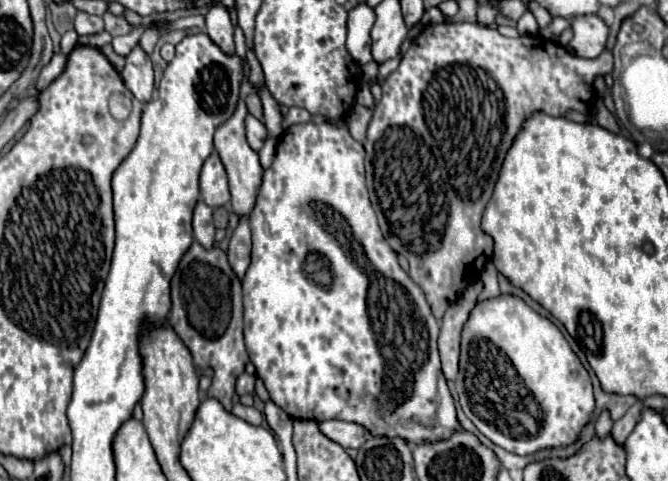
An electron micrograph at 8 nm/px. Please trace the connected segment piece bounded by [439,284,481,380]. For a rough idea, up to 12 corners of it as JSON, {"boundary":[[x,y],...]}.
{"boundary":[[481,286],[449,306],[441,322],[439,352],[447,380],[455,380],[461,328]]}

